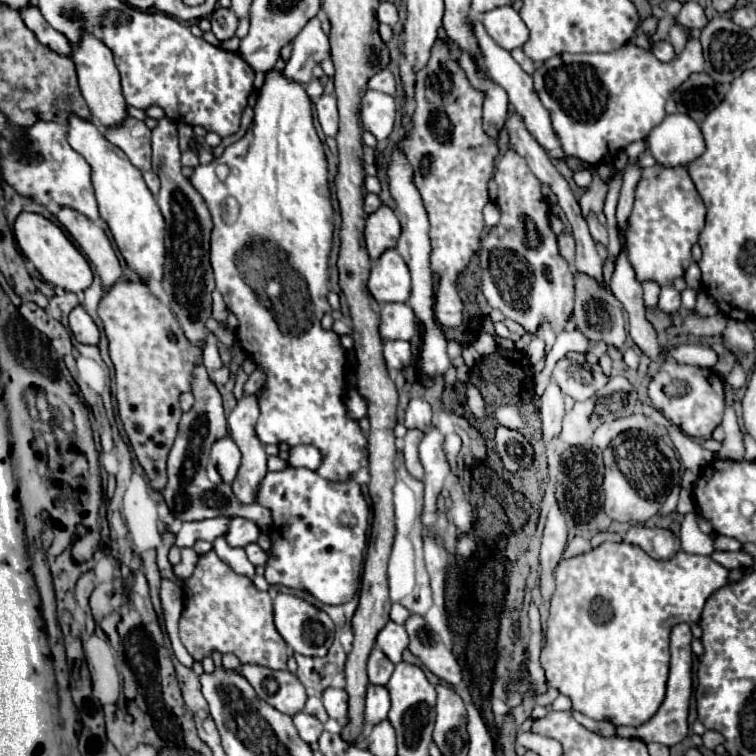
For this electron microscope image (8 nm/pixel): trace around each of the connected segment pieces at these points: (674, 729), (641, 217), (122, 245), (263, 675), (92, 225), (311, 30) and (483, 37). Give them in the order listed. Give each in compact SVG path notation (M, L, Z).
M676 624L672 628L672 636L670 636L670 676L668 676L668 686L666 686L666 698L660 704L658 712L644 722L642 726L638 726L638 738L644 742L660 742L664 746L674 746L678 742L682 742L688 734L688 706L690 706L690 696L692 696L692 632L688 624Z
M654 164L652 168L644 168L640 182L636 186L636 198L634 198L634 208L632 216L628 222L626 230L626 250L630 256L630 262L636 270L636 276L640 282L644 280L656 280L660 286L672 284L674 278L684 276L684 270L690 266L690 248L698 242L698 234L704 228L704 218L706 218L706 206L688 174L686 166L660 166Z
M70 114L66 134L68 134L68 144L80 156L84 156L84 160L92 168L92 186L96 192L100 218L106 220L126 264L140 276L152 276L156 280L162 280L164 254L166 254L164 218L140 170L136 170L136 166L132 166L128 156L118 146L108 142L104 134L98 130L98 126L86 118Z
M244 664L240 666L240 672L256 690L258 698L268 702L276 710L288 716L294 716L300 710L304 710L308 698L306 688L288 670L270 670L264 666Z
M60 208L58 220L76 240L84 256L90 260L102 280L104 292L108 292L120 280L122 266L112 248L112 242L106 238L106 232L96 222L70 208Z
M316 16L294 38L292 56L282 74L286 74L286 78L292 82L308 84L312 80L312 68L328 56L330 56L328 34L324 34L322 24Z
M474 22L474 30L476 30L476 38L478 38L478 44L480 44L480 50L484 54L484 66L486 66L486 72L488 76L500 84L506 92L508 92L508 98L510 98L510 104L514 106L514 110L524 118L524 124L526 128L532 132L532 136L540 142L540 146L548 152L550 158L554 160L564 160L566 154L560 146L560 140L556 138L556 132L552 130L552 120L550 120L550 114L548 110L544 110L544 106L540 104L540 98L536 98L536 92L534 92L534 86L532 86L532 76L528 76L520 66L518 62L512 58L512 54L504 48L500 48L490 36L488 32L484 30L482 22Z

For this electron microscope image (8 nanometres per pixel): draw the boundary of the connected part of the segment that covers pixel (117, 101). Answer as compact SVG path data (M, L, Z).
M84 34L80 46L72 46L72 48L74 48L72 62L76 64L80 90L82 90L82 96L86 100L94 120L98 120L98 124L102 124L104 128L120 126L128 118L128 104L122 94L120 72L116 70L112 52L100 40L96 40L92 34Z

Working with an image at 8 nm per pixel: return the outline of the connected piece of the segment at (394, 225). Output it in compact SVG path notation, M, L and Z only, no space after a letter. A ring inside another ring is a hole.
M386 204L366 218L366 248L372 260L376 260L388 248L396 248L400 238L400 222L394 210Z

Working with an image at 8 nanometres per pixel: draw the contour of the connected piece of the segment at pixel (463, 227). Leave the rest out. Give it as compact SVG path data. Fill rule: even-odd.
M438 40L428 66L416 76L414 128L404 142L404 152L414 168L414 184L422 194L430 218L430 268L440 276L434 314L448 328L460 326L464 318L456 280L480 248L484 230L482 208L488 202L488 180L492 178L494 158L498 154L496 142L482 130L482 102L484 96L470 86L458 62L450 58L448 44Z

